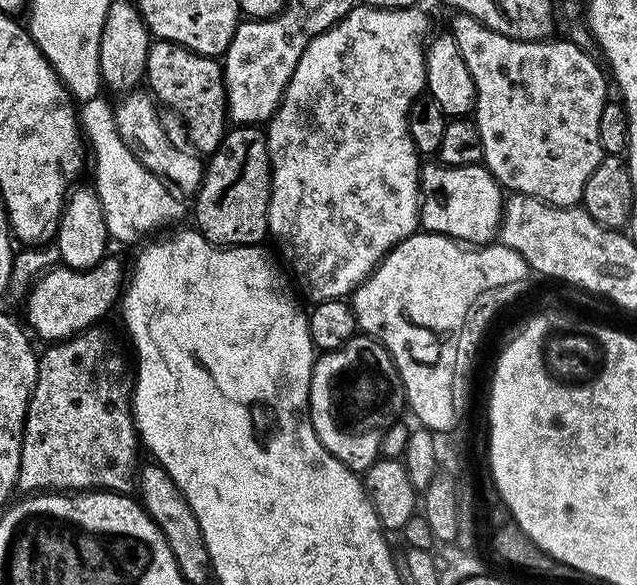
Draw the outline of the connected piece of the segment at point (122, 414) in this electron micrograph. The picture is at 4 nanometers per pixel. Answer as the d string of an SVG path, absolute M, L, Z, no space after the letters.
M90 328L76 338L69 338L66 342L54 342L48 347L44 355L40 355L37 363L37 384L33 395L29 398L29 412L25 417L25 435L21 445L21 467L17 473L16 489L21 492L84 492L86 490L107 490L110 492L132 491L133 477L138 477L137 450L139 451L139 435L137 424L133 420L133 404L131 401L131 386L125 383L125 370L121 367L121 358L105 343L100 329Z

